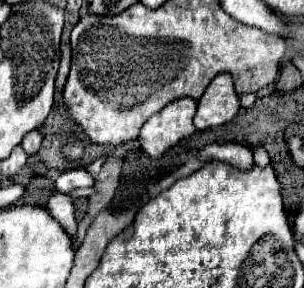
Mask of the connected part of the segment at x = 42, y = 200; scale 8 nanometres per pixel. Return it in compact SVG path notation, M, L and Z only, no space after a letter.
M33 177L27 185L27 193L23 197L23 203L45 207L47 199L53 195L53 181L47 177Z

